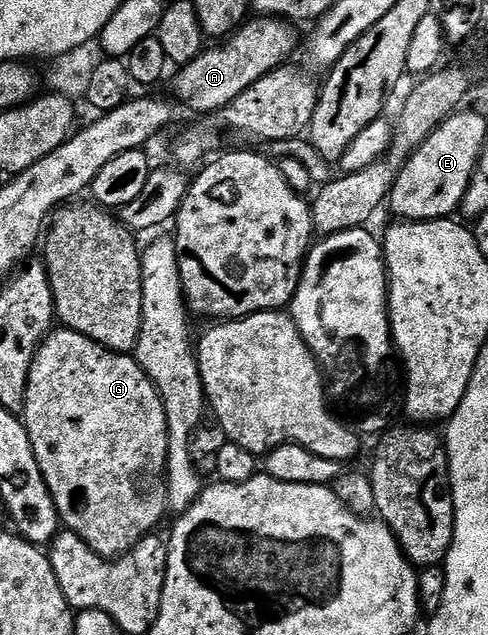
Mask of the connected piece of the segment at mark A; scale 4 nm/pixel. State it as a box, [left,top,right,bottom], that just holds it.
[173,16,299,113]

